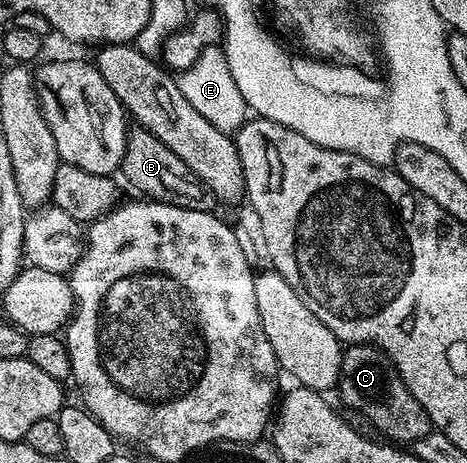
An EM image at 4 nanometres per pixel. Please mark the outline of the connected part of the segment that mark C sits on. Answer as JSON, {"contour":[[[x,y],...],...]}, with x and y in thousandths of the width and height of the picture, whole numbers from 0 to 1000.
{"contour":[[[752,743],[732,762],[728,808],[719,847],[754,888],[775,888],[792,905],[792,916],[829,952],[850,955],[861,963],[884,963],[893,950],[908,946],[925,929],[925,918],[908,877],[882,860],[874,834],[827,771],[827,762],[797,743]]]}

